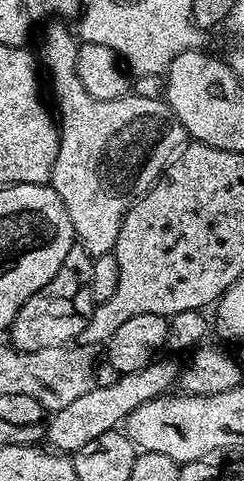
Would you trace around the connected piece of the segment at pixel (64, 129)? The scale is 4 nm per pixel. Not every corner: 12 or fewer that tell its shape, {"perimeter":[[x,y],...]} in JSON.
{"perimeter":[[47,21],[49,185],[77,245],[109,254],[188,135],[161,97],[88,96]]}

